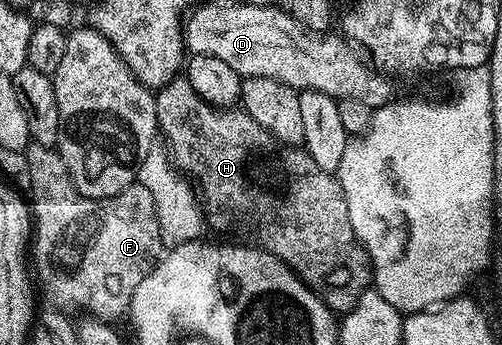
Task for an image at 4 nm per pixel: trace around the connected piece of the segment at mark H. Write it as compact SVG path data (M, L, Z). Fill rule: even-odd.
M177 75L173 77L170 83L155 90L154 96L156 98L156 123L159 132L162 134L163 140L164 137L168 140L166 149L171 160L185 174L192 173L193 178L191 177L191 180L198 186L198 197L202 202L202 212L206 218L207 228L217 229L220 233L237 233L240 236L237 238L247 239L270 255L282 259L282 263L289 265L328 304L333 314L343 315L351 311L354 303L358 303L361 295L372 285L372 262L368 259L367 251L360 246L360 240L354 235L354 227L350 227L350 211L346 207L346 195L342 191L339 180L333 174L322 171L322 167L318 167L318 163L314 163L314 159L310 159L310 155L305 153L303 148L284 145L278 139L271 137L265 129L258 127L258 123L254 123L254 119L250 119L250 115L244 112L243 108L216 109L214 106L206 104L198 95L198 91L194 91L194 87L190 87L187 76Z

